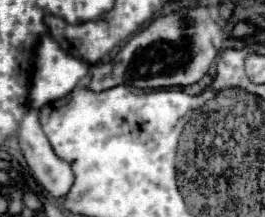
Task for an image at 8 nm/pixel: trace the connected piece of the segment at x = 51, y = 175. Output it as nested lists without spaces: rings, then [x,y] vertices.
[[[29,110],[21,120],[19,146],[36,182],[51,196],[63,200],[71,190],[75,176],[71,166],[53,152],[37,114],[37,110]]]

